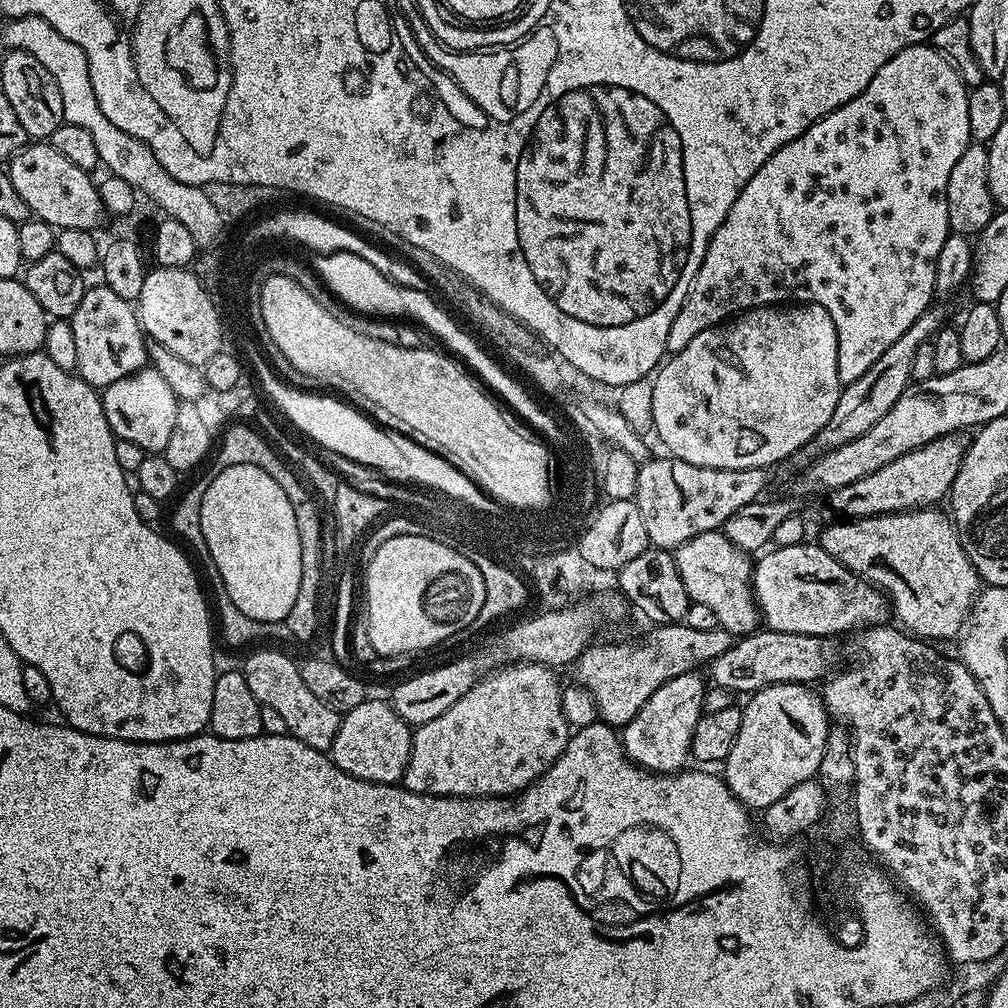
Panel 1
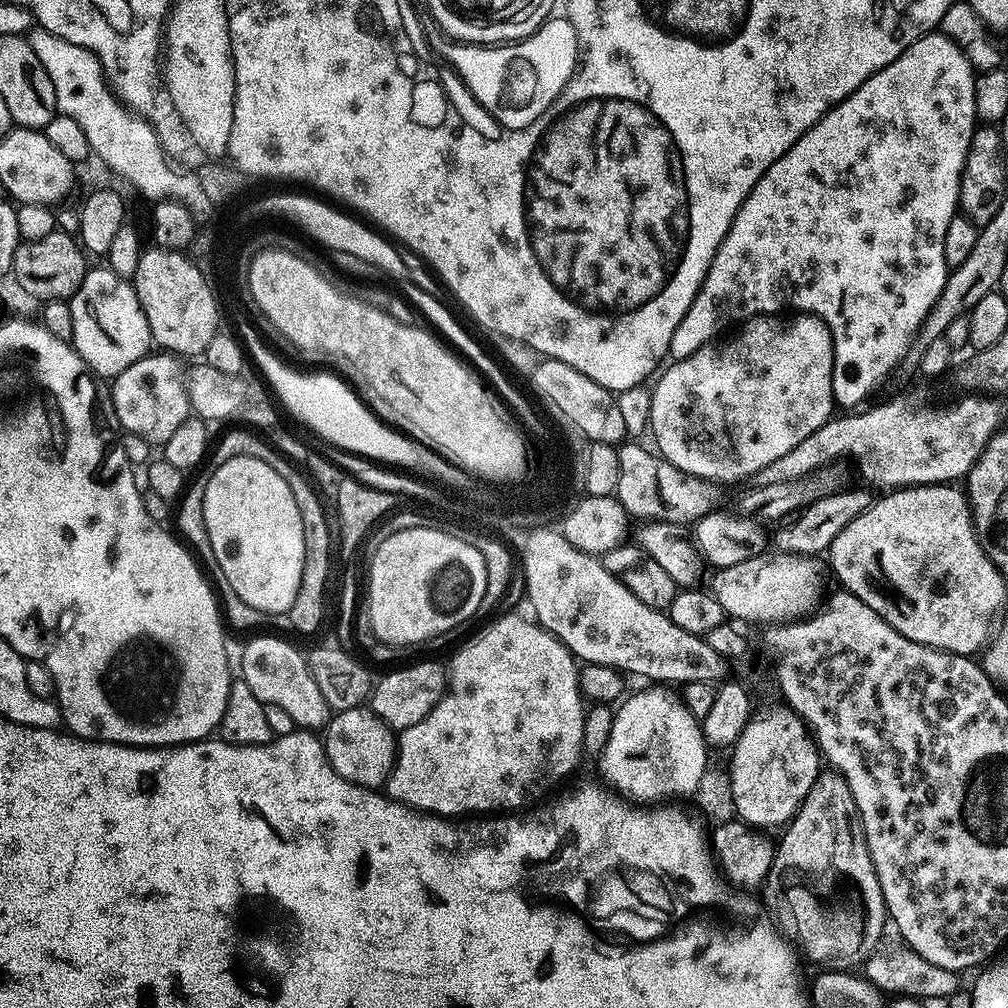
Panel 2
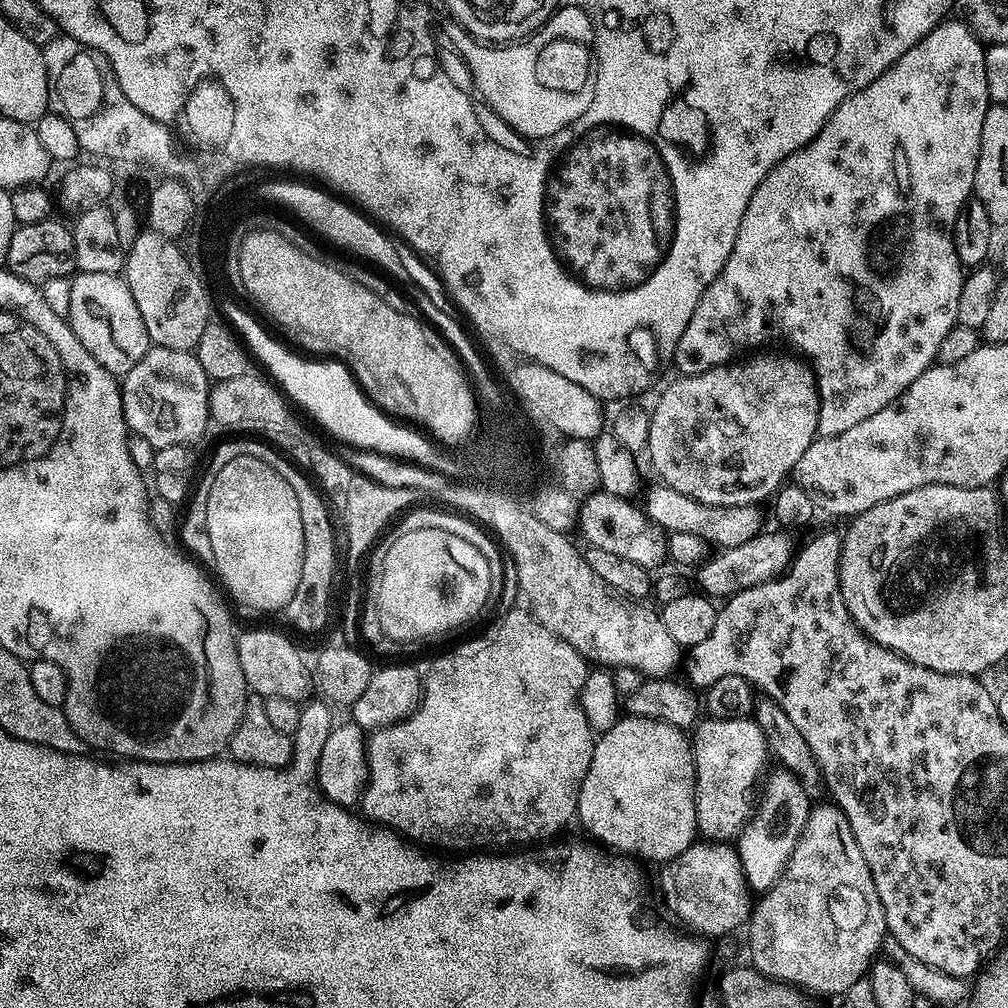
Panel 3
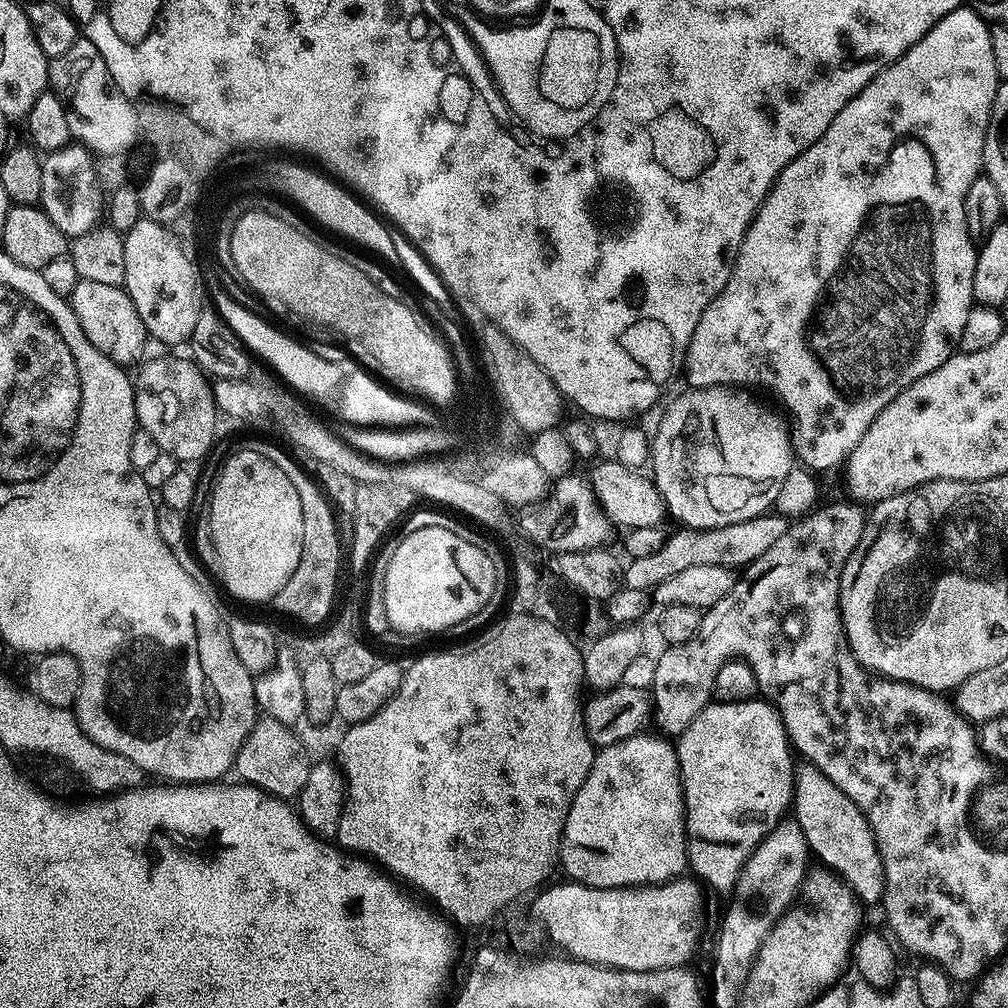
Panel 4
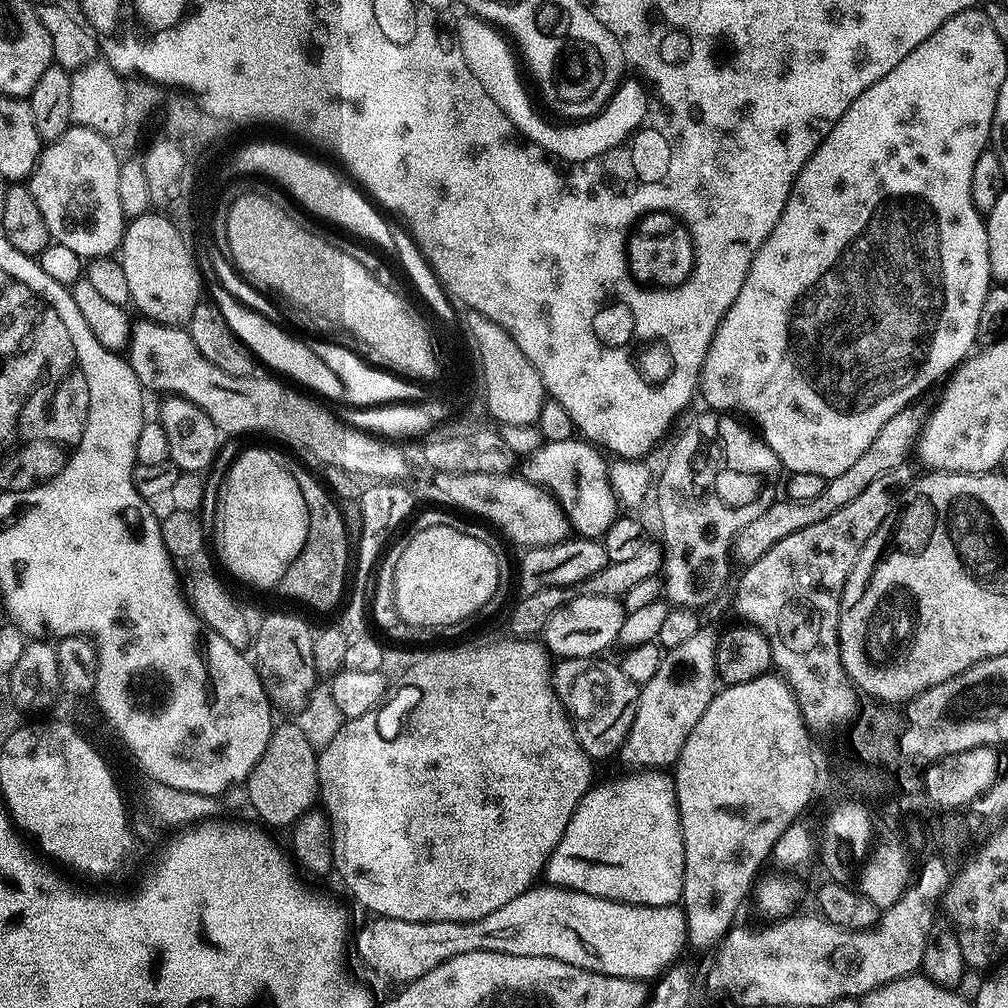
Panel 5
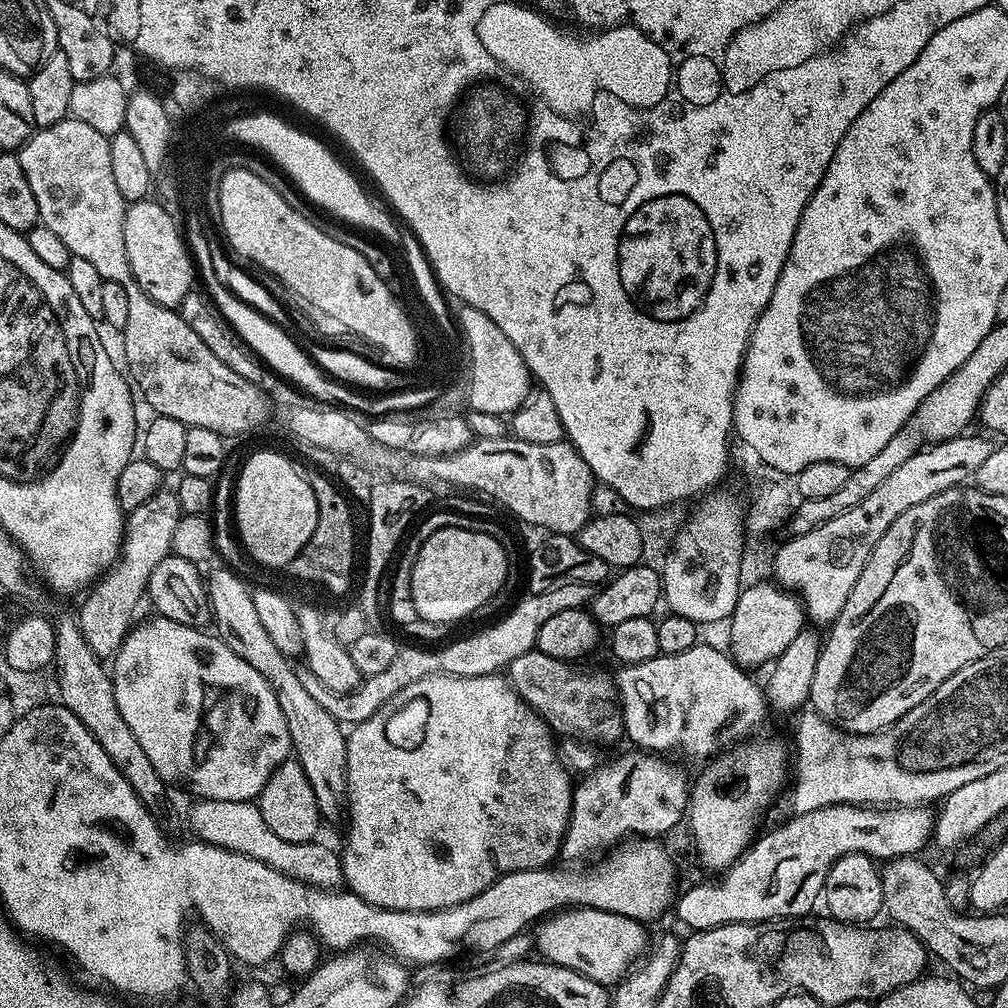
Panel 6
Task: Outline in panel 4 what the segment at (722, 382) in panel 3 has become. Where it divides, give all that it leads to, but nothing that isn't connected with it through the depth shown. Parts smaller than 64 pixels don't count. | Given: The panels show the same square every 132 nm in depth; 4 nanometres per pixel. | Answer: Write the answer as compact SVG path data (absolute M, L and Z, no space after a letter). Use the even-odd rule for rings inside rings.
M692 388L687 390L672 405L668 408L668 413L664 416L664 421L660 424L660 429L656 432L656 438L651 441L651 457L650 457L650 469L651 475L654 477L654 482L662 482L662 474L664 474L664 466L668 464L668 442L670 442L670 436L680 430L684 426L684 418L694 418L694 426L702 426L698 422L698 418L714 418L720 432L724 432L724 446L730 448L730 452L742 452L744 460L742 460L742 476L748 476L748 478L760 478L760 480L768 480L768 478L774 478L774 482L768 486L762 486L762 492L764 488L768 488L768 492L763 494L763 500L771 502L775 505L778 498L778 490L782 486L782 482L786 478L786 474L790 474L790 470L794 466L794 453L792 451L792 441L790 439L790 432L787 427L784 428L780 425L780 420L772 412L767 412L762 405L756 400L751 400L751 395L745 394L740 390L733 390L731 388Z

